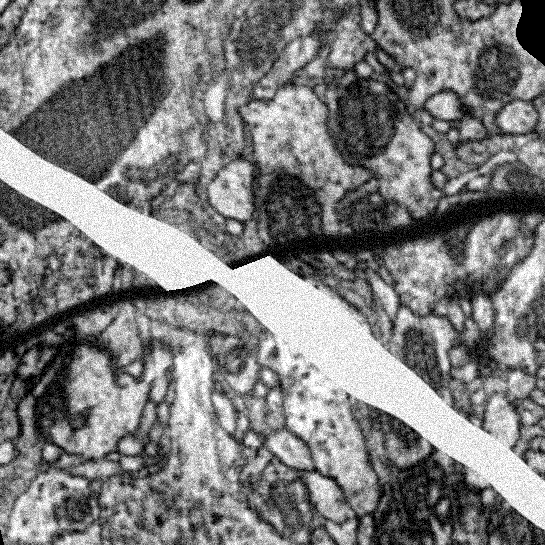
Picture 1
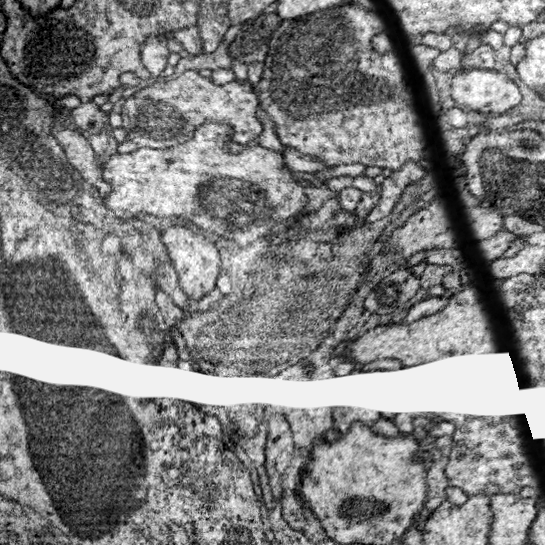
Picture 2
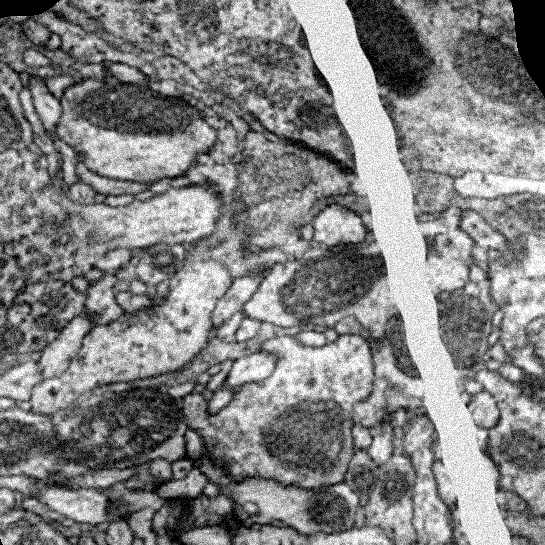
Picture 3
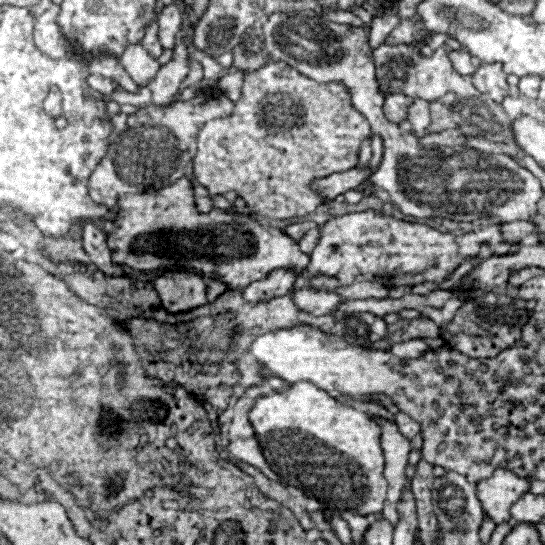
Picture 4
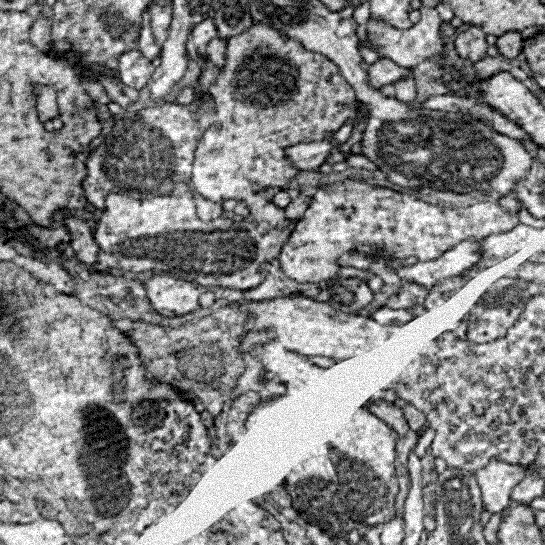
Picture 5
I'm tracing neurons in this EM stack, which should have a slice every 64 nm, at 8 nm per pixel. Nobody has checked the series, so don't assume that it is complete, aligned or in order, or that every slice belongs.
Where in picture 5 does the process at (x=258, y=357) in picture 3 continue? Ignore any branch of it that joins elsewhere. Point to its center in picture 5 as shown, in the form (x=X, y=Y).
(x=311, y=156)

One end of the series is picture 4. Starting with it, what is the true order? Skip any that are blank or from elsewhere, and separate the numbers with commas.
4, 5, 3, 1, 2

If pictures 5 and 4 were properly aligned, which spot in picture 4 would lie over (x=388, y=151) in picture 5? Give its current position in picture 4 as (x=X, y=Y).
(x=404, y=183)

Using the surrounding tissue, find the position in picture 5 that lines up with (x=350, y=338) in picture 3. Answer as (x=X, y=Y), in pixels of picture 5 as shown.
(x=210, y=193)

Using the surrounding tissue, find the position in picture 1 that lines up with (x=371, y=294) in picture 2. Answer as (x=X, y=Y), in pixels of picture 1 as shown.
(x=238, y=342)

